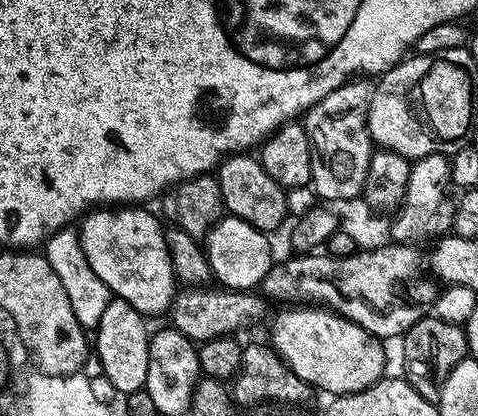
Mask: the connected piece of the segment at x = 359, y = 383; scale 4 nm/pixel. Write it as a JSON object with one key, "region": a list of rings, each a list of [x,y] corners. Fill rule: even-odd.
{"region":[[[286,309],[282,316],[274,323],[273,350],[282,356],[287,367],[296,377],[309,383],[311,388],[331,391],[331,396],[351,395],[357,391],[368,389],[379,379],[383,378],[385,369],[385,355],[382,343],[369,335],[360,325],[348,321],[343,315],[335,315],[329,309]]]}

